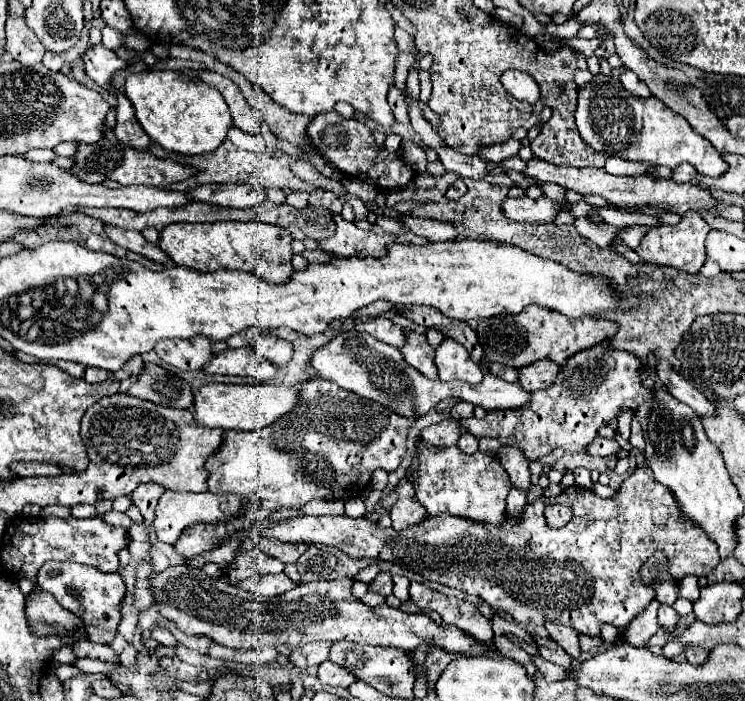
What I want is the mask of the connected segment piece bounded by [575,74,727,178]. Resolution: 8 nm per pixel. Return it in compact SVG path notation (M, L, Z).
M595 74L587 86L579 88L579 104L575 110L575 122L581 138L591 144L593 150L605 156L619 156L625 160L647 160L659 166L677 168L689 162L699 174L717 178L727 170L725 160L713 148L713 144L699 136L683 116L667 108L659 98L639 98L629 94L621 82L613 82L605 74Z

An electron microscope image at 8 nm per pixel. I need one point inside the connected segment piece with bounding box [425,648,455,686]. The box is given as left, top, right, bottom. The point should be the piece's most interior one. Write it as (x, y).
(437, 660)

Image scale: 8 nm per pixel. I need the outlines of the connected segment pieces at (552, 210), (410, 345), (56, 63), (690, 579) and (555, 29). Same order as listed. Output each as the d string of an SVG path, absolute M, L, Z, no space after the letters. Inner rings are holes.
M545 196L539 200L531 198L507 198L503 204L503 212L515 222L537 222L549 224L561 212L561 206Z
M405 330L409 336L409 342L403 346L403 356L405 360L415 366L423 376L427 378L439 378L437 366L435 366L435 350L429 346L425 334Z
M46 51L43 56L42 63L47 70L49 70L49 72L59 72L59 70L61 70L61 64L63 64L63 60L61 60L61 56L59 56L59 54Z
M685 576L681 582L679 582L679 596L687 598L687 600L695 600L699 594L699 584L697 584L697 578L695 576Z
M569 18L565 24L561 24L561 26L555 26L555 24L549 24L547 28L545 28L545 32L547 34L551 34L551 36L561 36L561 38L575 38L575 34L577 34L577 30L581 28L581 20L577 20L577 18Z

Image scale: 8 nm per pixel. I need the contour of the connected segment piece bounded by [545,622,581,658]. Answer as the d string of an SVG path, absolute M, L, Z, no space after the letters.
M545 622L545 628L549 632L551 638L555 638L559 642L559 646L563 646L565 652L569 652L573 658L577 658L581 654L579 650L579 632L575 632L575 628L569 628L569 626L563 626L559 622Z

